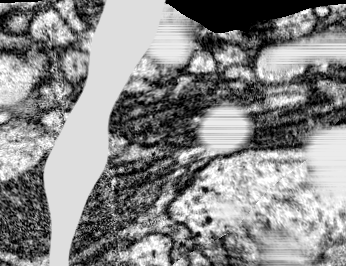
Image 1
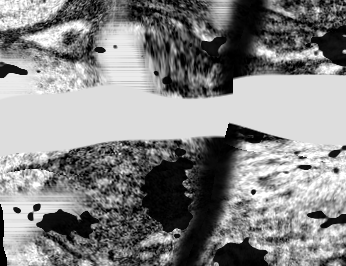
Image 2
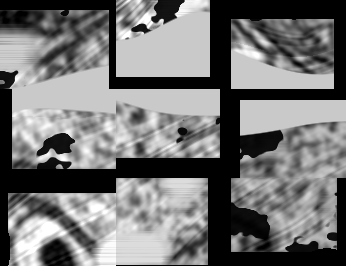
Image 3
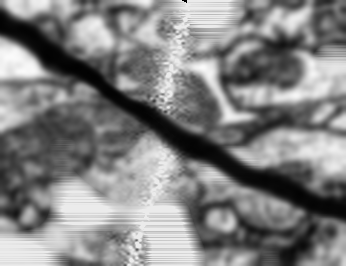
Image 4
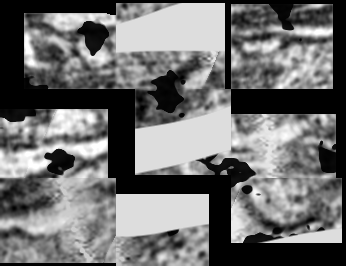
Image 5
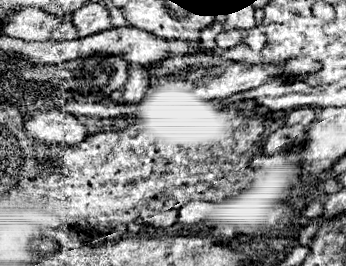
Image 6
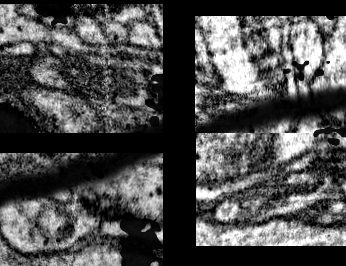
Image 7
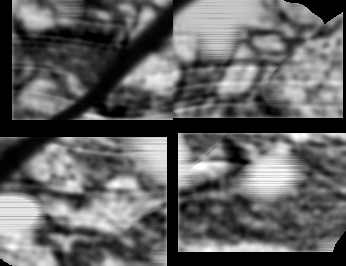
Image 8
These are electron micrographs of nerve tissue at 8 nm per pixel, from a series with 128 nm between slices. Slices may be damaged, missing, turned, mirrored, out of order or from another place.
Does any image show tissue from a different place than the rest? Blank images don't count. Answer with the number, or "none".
3

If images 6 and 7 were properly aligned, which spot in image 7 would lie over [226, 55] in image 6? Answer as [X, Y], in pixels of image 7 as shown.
[294, 85]

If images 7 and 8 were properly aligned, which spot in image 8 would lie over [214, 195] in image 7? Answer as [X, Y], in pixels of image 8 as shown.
[68, 221]

